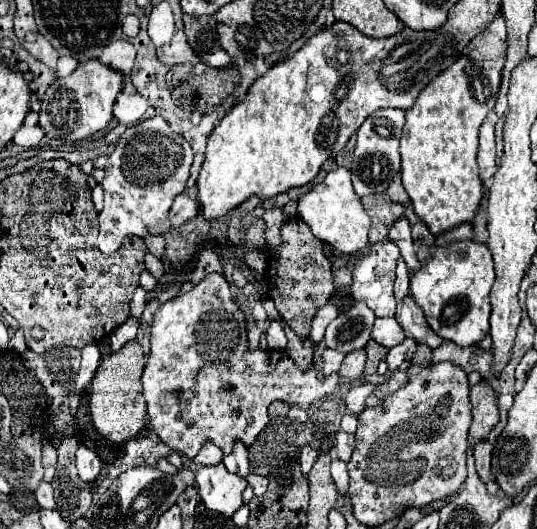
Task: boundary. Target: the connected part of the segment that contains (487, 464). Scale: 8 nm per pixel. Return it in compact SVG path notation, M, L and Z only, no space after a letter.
M481 440L475 444L475 466L477 466L477 472L481 474L483 480L489 480L491 478L491 444L487 440Z

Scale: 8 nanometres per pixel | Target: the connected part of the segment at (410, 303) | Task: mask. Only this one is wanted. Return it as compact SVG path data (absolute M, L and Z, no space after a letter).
M407 294L407 298L403 298L397 304L397 312L395 312L397 322L401 324L401 328L405 330L407 338L413 338L419 344L427 344L429 348L437 348L443 344L443 338L439 338L429 324L425 322L425 314L423 310L417 306L415 298L411 294Z

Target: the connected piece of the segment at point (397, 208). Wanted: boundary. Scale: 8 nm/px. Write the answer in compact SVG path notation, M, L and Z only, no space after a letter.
M385 192L381 194L369 194L365 198L361 198L361 204L365 208L365 212L371 218L371 230L369 230L369 242L383 242L387 240L387 232L389 232L389 224L397 218L403 216L403 206L393 202Z

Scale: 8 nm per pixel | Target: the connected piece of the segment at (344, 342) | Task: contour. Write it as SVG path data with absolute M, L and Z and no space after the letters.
M359 300L353 308L339 314L325 330L325 346L335 348L343 354L363 348L371 338L371 326L375 322L375 314L369 306Z

